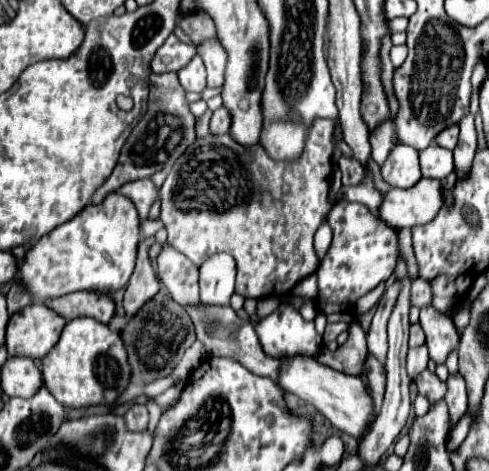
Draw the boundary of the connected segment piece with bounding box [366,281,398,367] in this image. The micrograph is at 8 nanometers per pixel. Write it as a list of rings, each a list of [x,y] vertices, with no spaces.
[[[390,283],[388,291],[384,293],[384,297],[378,303],[376,315],[372,319],[372,325],[366,333],[366,341],[368,341],[368,351],[386,367],[386,353],[388,353],[388,337],[386,337],[386,323],[390,317],[390,309],[394,305],[398,297],[398,283]]]

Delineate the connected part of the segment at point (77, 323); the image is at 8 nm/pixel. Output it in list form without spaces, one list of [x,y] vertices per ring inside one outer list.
[[[80,317],[66,325],[58,345],[42,359],[42,375],[46,381],[44,385],[56,401],[76,409],[116,403],[130,383],[130,365],[124,343],[116,331],[90,317]]]

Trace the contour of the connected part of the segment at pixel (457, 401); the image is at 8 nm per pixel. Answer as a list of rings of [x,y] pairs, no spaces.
[[[460,373],[456,377],[448,377],[448,393],[446,393],[446,403],[448,403],[448,411],[450,411],[450,429],[456,427],[456,423],[464,417],[466,413],[466,385],[460,377]]]

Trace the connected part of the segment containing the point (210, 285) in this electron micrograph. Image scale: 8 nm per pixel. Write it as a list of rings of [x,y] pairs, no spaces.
[[[216,253],[200,267],[200,301],[208,305],[228,305],[234,293],[236,261],[228,253]]]

